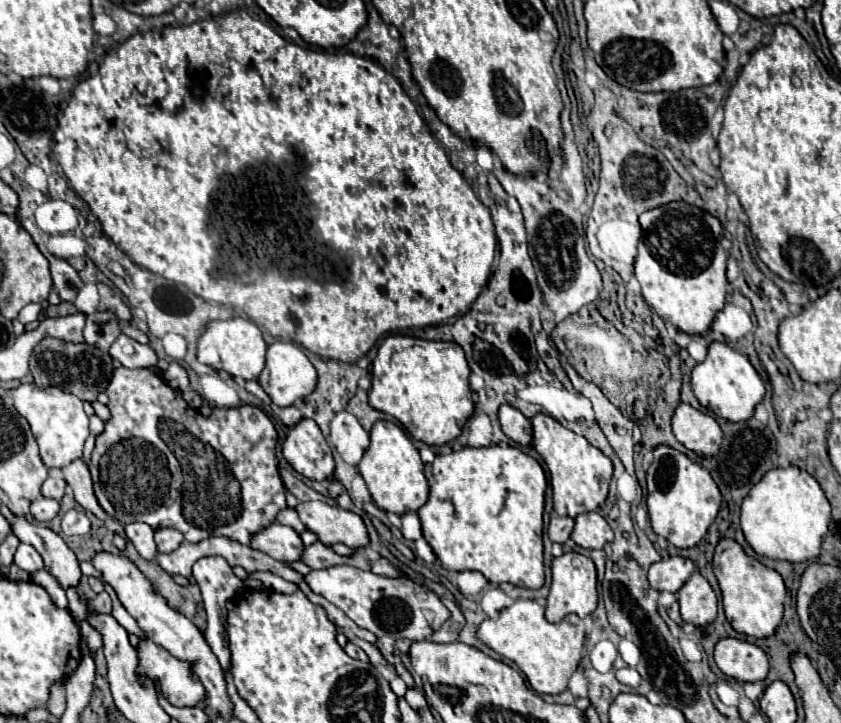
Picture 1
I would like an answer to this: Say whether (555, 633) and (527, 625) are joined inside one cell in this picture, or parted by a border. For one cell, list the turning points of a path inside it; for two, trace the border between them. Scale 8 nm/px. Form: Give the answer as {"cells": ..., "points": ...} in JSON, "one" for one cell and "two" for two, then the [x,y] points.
{"cells":"one","points":[[541,631]]}

